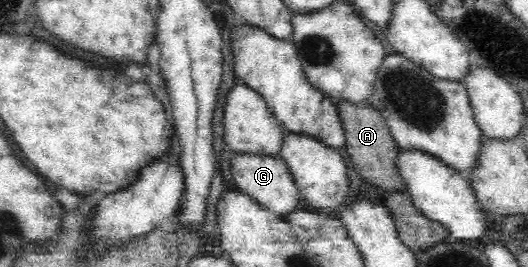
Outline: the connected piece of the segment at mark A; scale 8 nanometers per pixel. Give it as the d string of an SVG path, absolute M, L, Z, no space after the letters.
M340 99L334 101L334 104L337 107L342 132L344 132L344 147L342 149L350 155L350 163L352 163L353 169L356 169L366 181L370 181L370 183L374 183L382 189L396 191L398 185L400 185L398 174L395 171L396 165L394 165L396 145L382 114L368 101L356 104Z

